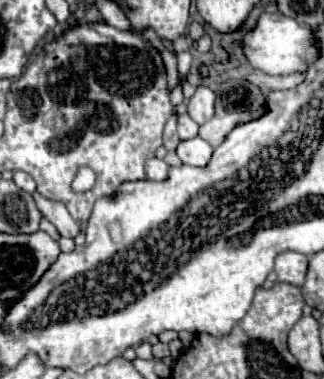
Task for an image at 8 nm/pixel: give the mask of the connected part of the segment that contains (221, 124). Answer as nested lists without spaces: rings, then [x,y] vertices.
[[[226,81],[216,93],[216,115],[210,123],[200,125],[200,137],[218,147],[226,135],[248,121],[268,113],[266,93],[248,81]]]

